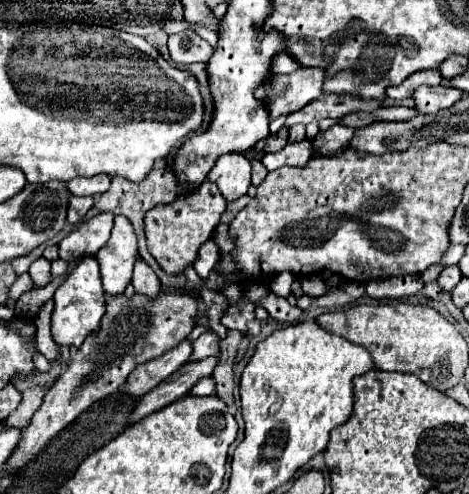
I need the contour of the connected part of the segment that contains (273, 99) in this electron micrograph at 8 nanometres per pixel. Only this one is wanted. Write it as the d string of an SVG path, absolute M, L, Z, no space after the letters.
M304 67L290 75L270 75L270 81L266 81L266 85L262 85L254 97L258 97L258 101L266 101L266 107L270 109L270 121L274 121L280 115L296 113L310 101L322 97L322 83L322 69Z

